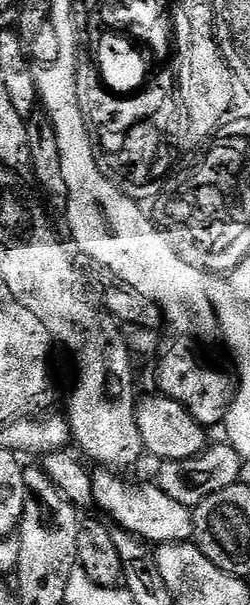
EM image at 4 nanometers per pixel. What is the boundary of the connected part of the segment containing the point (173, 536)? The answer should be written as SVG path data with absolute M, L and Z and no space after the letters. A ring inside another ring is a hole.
M98 470L92 476L94 504L102 507L118 523L121 531L130 532L135 538L154 546L193 541L194 513L191 509L168 498L168 494L164 494L157 483L150 482L141 488L138 484L129 484L122 476L125 475L114 470Z

